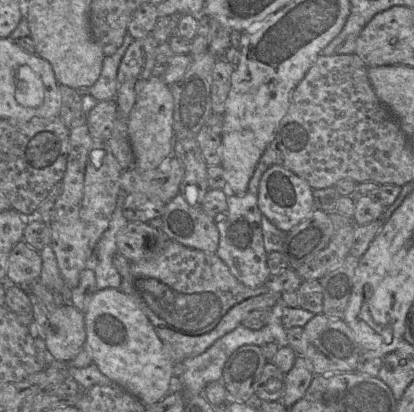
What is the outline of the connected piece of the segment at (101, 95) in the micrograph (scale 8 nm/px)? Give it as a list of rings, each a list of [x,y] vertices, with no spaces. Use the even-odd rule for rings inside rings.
[[[127,32],[122,45],[117,51],[111,56],[104,57],[101,74],[97,81],[89,88],[89,94],[98,102],[115,100],[118,89],[118,68],[123,56],[133,41],[133,37]]]

